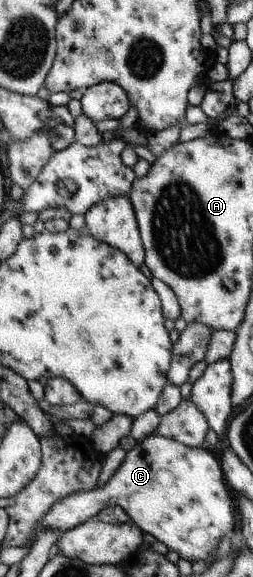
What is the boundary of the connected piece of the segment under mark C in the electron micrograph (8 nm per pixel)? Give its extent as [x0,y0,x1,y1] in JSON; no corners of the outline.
[25,433,234,561]

